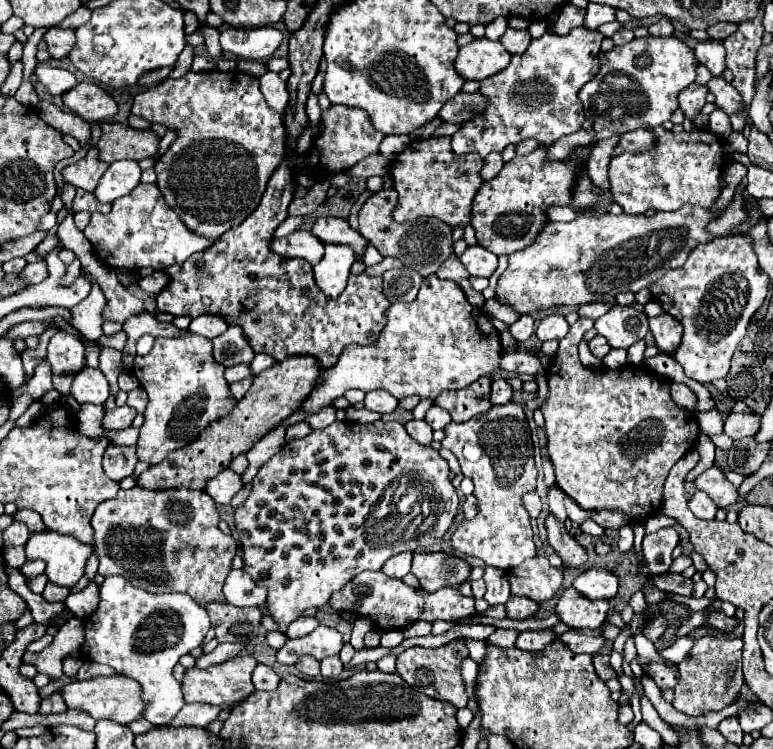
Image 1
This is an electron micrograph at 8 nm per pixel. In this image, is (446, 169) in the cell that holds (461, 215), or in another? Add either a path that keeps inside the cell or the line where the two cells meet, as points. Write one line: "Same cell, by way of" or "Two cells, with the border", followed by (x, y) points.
Same cell, by way of (464, 207), (450, 194)

